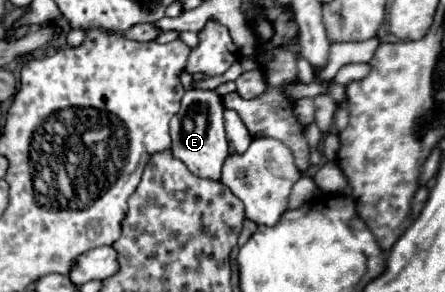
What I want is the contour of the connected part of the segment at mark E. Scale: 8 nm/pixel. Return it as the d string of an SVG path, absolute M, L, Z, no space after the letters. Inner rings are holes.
M187 90L181 98L181 110L171 118L171 140L173 154L179 158L195 176L219 180L223 158L227 158L227 138L223 130L223 102L213 90Z

